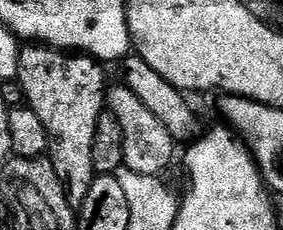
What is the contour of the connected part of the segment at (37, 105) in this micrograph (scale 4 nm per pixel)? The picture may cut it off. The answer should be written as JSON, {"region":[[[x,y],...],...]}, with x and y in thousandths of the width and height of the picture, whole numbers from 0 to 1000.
{"region":[[[113,183],[74,204],[71,217],[57,348],[88,400],[95,465],[148,530],[155,583],[170,596],[166,657],[177,665],[191,739],[226,813],[240,887],[258,913],[283,909],[304,843],[318,843],[325,787],[346,761],[332,722],[332,565],[346,548],[346,513],[375,470],[367,296],[371,283],[325,243],[279,226],[230,226],[219,209],[177,209],[163,191]]]}

